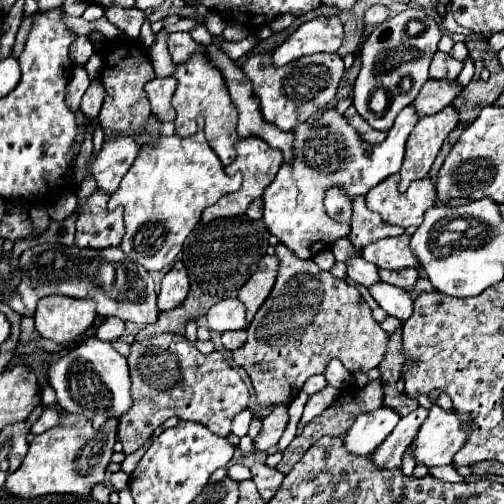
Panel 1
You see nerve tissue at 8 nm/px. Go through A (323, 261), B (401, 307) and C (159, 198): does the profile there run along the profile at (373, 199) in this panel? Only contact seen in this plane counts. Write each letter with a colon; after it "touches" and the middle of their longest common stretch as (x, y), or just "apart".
A: apart
B: apart
C: apart

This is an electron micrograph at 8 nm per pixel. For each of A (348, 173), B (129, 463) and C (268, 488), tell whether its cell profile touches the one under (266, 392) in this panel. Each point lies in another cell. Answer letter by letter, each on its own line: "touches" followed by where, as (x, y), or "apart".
A: touches (294, 252)
B: apart
C: apart

